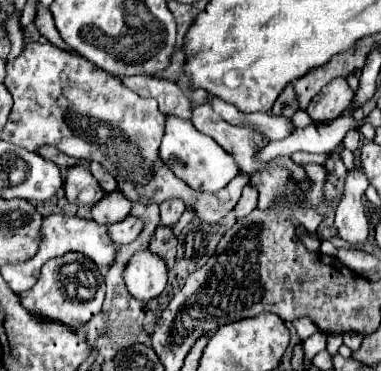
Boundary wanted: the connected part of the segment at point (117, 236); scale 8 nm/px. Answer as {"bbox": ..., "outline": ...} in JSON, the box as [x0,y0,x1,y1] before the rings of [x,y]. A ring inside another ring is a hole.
{"bbox":[110,214,144,244],"outline":[[[130,214],[126,220],[110,226],[110,238],[116,244],[130,244],[130,242],[134,242],[138,238],[138,234],[142,232],[142,228],[144,228],[142,220]]]}

